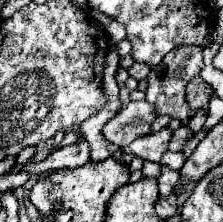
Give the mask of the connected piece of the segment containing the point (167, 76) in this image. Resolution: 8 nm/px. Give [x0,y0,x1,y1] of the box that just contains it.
[146,44,204,120]

